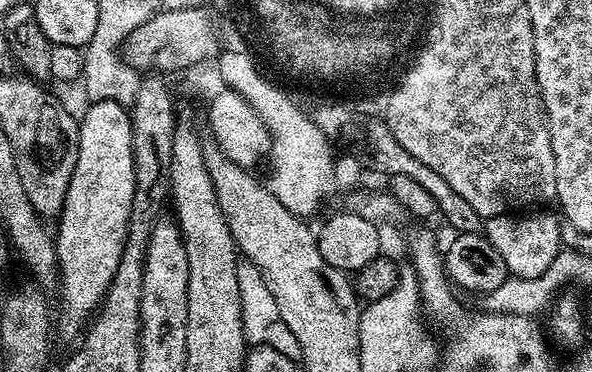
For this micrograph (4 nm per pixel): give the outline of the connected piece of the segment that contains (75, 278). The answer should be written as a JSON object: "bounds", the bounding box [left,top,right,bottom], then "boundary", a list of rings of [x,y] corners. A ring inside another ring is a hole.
{"bounds":[55,101,135,333],"boundary":[[[95,101],[88,108],[85,118],[82,116],[79,121],[77,166],[71,175],[67,199],[56,222],[57,233],[55,229],[61,285],[61,325],[69,333],[86,324],[87,318],[100,306],[109,284],[113,282],[119,258],[123,256],[131,199],[135,195],[130,110],[111,101]]]}

